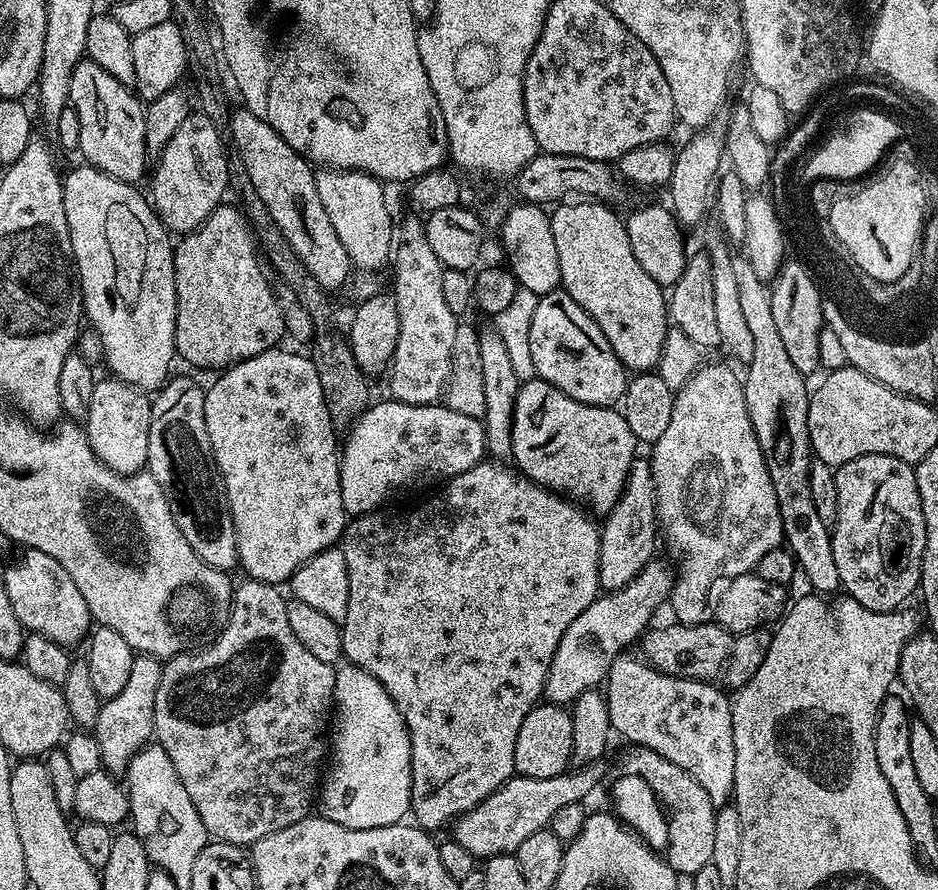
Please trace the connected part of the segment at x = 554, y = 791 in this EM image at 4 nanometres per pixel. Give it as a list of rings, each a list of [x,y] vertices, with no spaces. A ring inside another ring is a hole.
[[[596,760],[593,764],[573,767],[554,778],[526,778],[514,774],[505,784],[498,786],[494,794],[474,806],[474,810],[459,816],[451,825],[451,839],[477,858],[515,853],[516,848],[530,838],[530,834],[545,831],[562,806],[587,801],[587,796],[599,786],[604,776],[604,766],[604,760]]]

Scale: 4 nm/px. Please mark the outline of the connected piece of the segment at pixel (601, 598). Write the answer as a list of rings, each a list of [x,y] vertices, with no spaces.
[[[654,558],[629,584],[614,592],[605,591],[597,596],[594,602],[590,602],[590,606],[586,606],[586,610],[582,610],[582,614],[578,614],[578,618],[574,618],[570,626],[566,626],[566,634],[562,634],[562,642],[558,642],[558,650],[554,650],[554,658],[546,674],[543,699],[549,704],[568,706],[584,692],[599,689],[607,681],[608,671],[616,661],[616,657],[627,649],[624,647],[632,643],[635,645],[641,639],[645,629],[653,623],[652,615],[663,600],[665,603],[671,597],[673,583],[673,569],[668,569],[660,558]]]

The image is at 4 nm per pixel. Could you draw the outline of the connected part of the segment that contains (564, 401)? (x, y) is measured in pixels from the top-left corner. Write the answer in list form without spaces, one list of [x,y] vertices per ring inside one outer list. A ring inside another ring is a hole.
[[[539,378],[525,380],[521,383],[518,394],[516,395],[516,401],[514,402],[514,422],[512,423],[511,459],[514,461],[515,467],[534,483],[540,484],[544,488],[549,488],[551,492],[561,493],[571,498],[573,501],[579,502],[589,513],[591,513],[593,517],[603,518],[607,516],[608,511],[611,510],[611,508],[618,502],[618,498],[622,494],[622,490],[628,481],[630,466],[638,458],[636,448],[638,448],[638,441],[636,440],[634,434],[630,432],[630,427],[626,424],[626,418],[623,413],[615,407],[603,408],[602,406],[590,406],[589,404],[583,404],[574,398],[570,398],[567,394],[565,394],[565,392],[558,390],[550,382],[546,382],[545,380],[541,380]]]

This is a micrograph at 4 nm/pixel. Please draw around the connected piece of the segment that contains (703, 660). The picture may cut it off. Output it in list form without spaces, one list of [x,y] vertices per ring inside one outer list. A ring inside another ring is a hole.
[[[671,622],[665,628],[652,626],[643,633],[638,648],[641,648],[643,659],[660,672],[671,676],[685,676],[691,680],[712,682],[723,673],[725,664],[730,658],[733,633],[726,631],[720,624],[705,622],[686,624]]]

